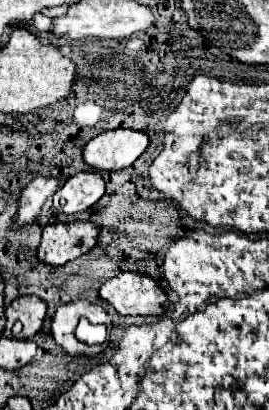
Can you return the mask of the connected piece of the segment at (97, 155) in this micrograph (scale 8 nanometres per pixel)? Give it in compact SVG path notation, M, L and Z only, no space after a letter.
M111 129L93 137L83 149L83 161L97 171L117 171L135 163L149 137L135 129Z

